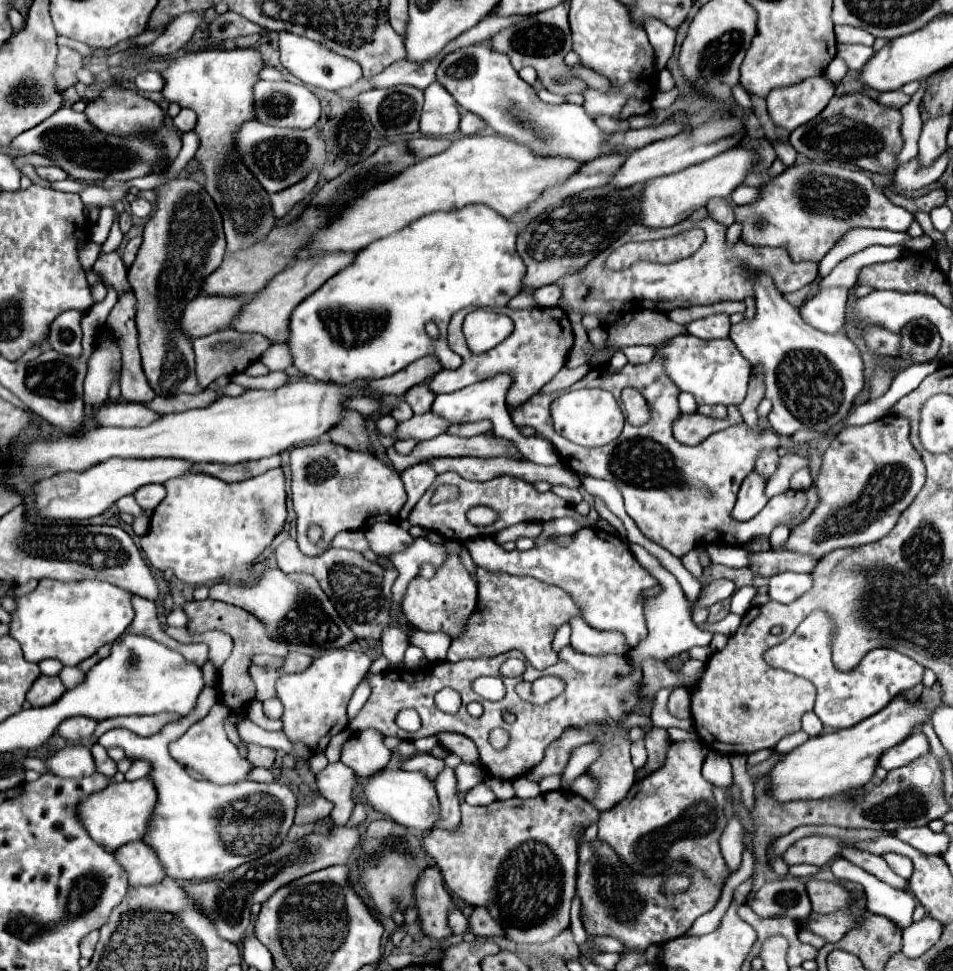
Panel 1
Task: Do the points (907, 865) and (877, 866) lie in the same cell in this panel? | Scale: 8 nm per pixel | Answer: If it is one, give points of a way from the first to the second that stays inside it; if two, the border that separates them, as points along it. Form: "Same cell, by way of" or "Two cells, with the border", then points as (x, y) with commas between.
Two cells, with the border (883, 855), (889, 868), (895, 874), (909, 881)

